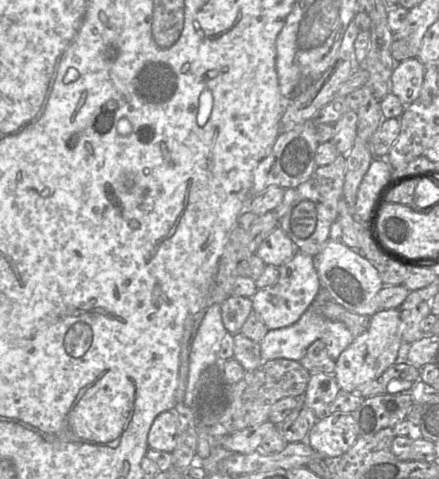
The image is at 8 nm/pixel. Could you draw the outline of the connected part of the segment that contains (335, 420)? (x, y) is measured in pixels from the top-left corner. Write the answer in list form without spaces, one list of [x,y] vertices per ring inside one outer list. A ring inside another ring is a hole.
[[[350,413],[329,414],[315,422],[307,435],[307,444],[325,460],[346,453],[358,439],[358,426]]]

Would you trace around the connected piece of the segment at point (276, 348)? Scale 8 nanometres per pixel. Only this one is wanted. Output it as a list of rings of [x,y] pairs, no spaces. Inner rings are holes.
[[[311,305],[293,325],[269,330],[260,342],[260,355],[263,361],[273,359],[300,361],[307,353],[309,346],[319,339],[324,342],[330,358],[336,361],[352,343],[354,337],[345,324],[325,318]]]

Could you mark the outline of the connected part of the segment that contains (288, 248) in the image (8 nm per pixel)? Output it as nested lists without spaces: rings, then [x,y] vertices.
[[[278,226],[260,244],[256,251],[266,265],[280,267],[297,252],[293,241]]]

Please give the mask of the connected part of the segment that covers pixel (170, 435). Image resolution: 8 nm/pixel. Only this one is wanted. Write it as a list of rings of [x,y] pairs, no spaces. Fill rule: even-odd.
[[[175,411],[160,413],[153,421],[147,436],[148,447],[165,452],[172,452],[177,444],[178,417]]]

